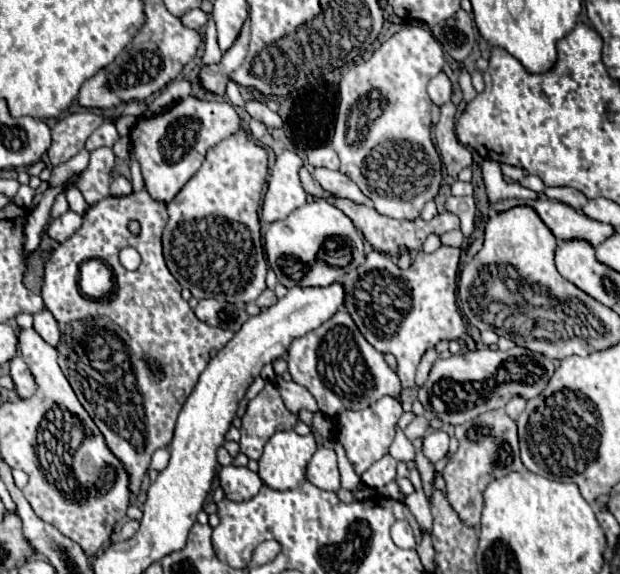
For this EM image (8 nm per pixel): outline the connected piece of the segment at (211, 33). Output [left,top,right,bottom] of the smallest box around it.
[203,17,223,65]

